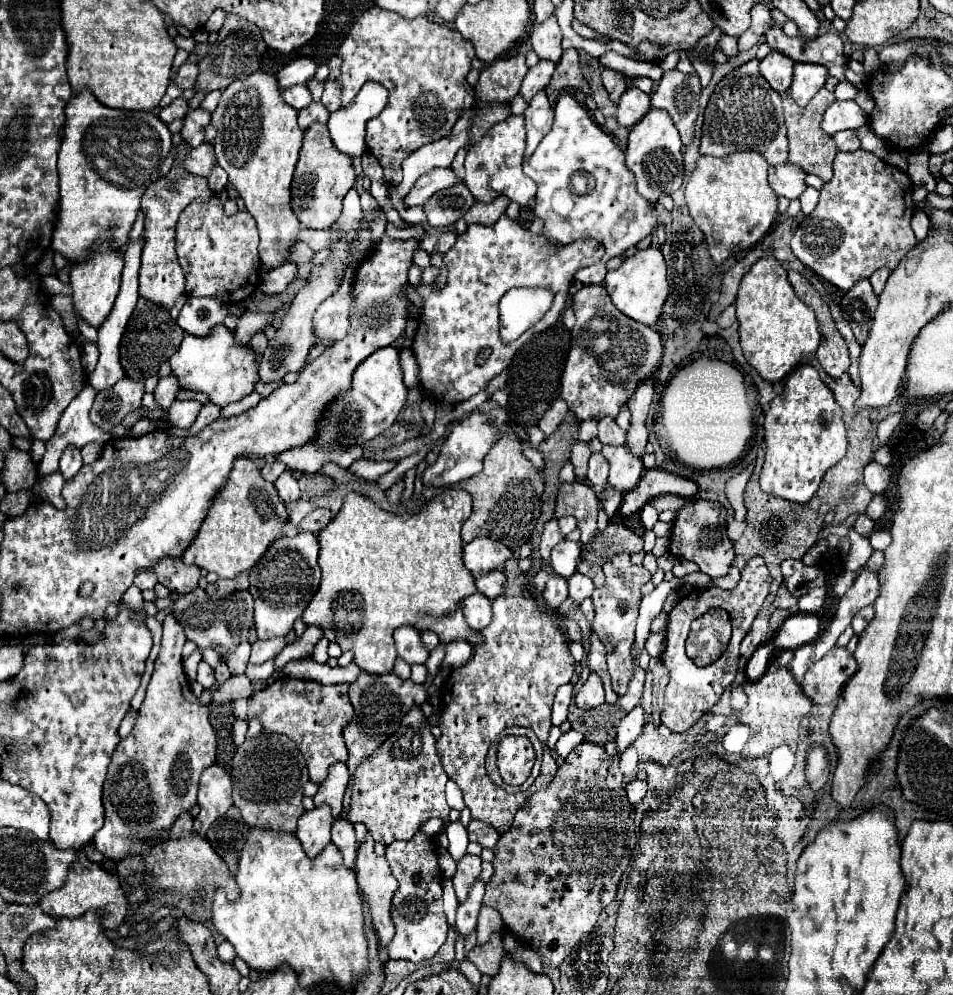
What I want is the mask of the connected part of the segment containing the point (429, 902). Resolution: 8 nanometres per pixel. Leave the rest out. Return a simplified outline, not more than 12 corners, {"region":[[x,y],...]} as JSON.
{"region":[[434,839],[386,847],[398,879],[390,959],[428,961],[446,941]]}

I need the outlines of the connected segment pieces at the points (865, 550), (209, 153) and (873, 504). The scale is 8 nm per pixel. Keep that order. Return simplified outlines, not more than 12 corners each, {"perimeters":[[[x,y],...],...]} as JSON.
{"perimeters":[[[850,529],[852,543],[844,565],[848,571],[860,571],[874,549],[870,541]],[[212,143],[192,149],[184,167],[208,177],[216,165]],[[874,495],[866,515],[876,521],[886,509],[884,495]]]}

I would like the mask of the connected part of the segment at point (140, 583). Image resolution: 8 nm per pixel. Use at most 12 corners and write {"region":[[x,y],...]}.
{"region":[[142,571],[134,577],[140,591],[154,589],[158,583],[152,571]]}

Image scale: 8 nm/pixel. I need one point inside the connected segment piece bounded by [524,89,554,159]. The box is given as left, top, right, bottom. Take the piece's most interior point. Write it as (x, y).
(539, 115)

